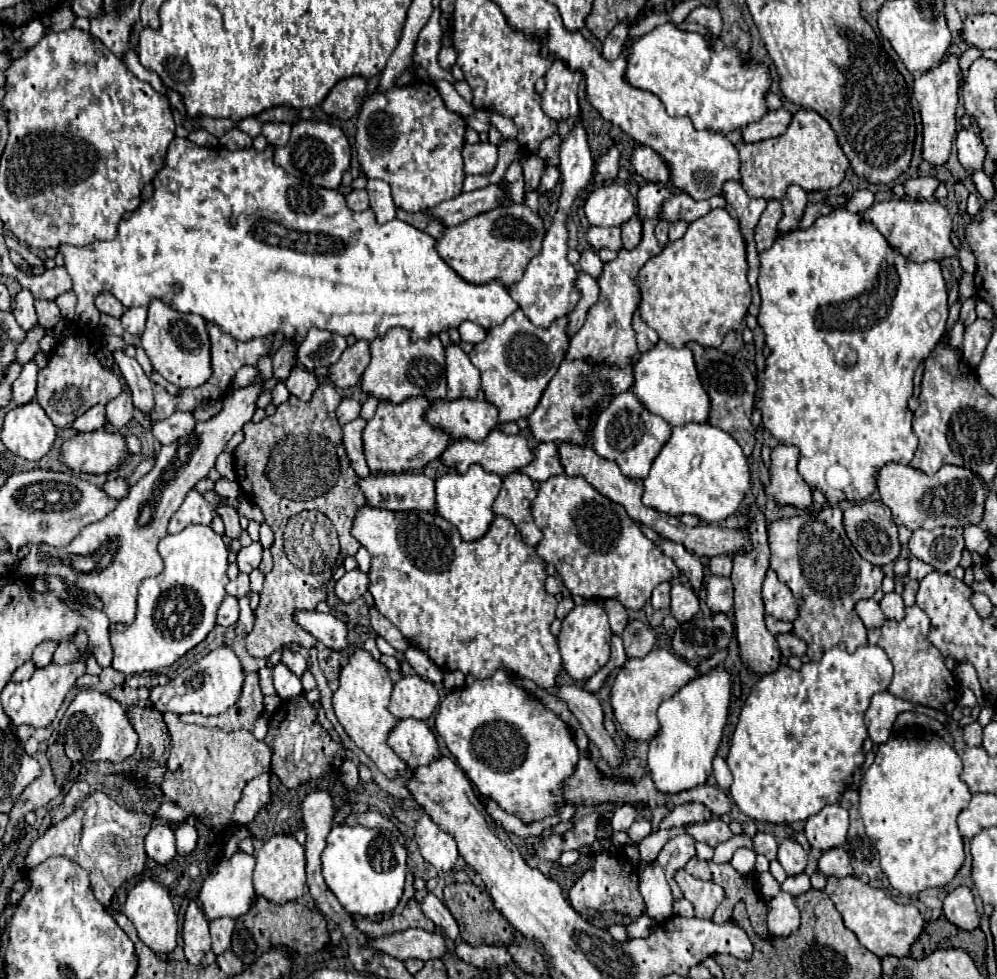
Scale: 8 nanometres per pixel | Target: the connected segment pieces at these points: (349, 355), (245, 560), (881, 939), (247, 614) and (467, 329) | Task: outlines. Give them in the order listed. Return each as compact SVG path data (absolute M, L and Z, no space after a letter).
M356 341L352 347L348 347L338 363L330 367L330 379L336 387L354 387L362 373L366 371L370 363L370 343L368 341Z
M252 543L250 547L242 547L236 557L238 569L242 573L250 573L260 565L260 561L262 561L262 543Z
M828 877L826 889L830 899L834 901L836 909L840 911L844 925L858 937L858 941L878 957L894 955L894 957L906 957L910 953L912 943L918 939L918 935L924 929L924 919L920 917L918 909L914 905L900 905L892 901L882 889L874 889L866 883L862 883L858 877Z
M248 597L240 599L240 621L246 625L246 631L250 631L254 625L254 615L252 615L250 605L248 605Z
M464 321L464 323L458 327L458 331L460 331L460 339L462 339L462 341L468 341L468 343L472 343L472 345L484 341L484 339L486 339L486 333L488 333L484 327L480 327L478 323L472 323L472 321Z

